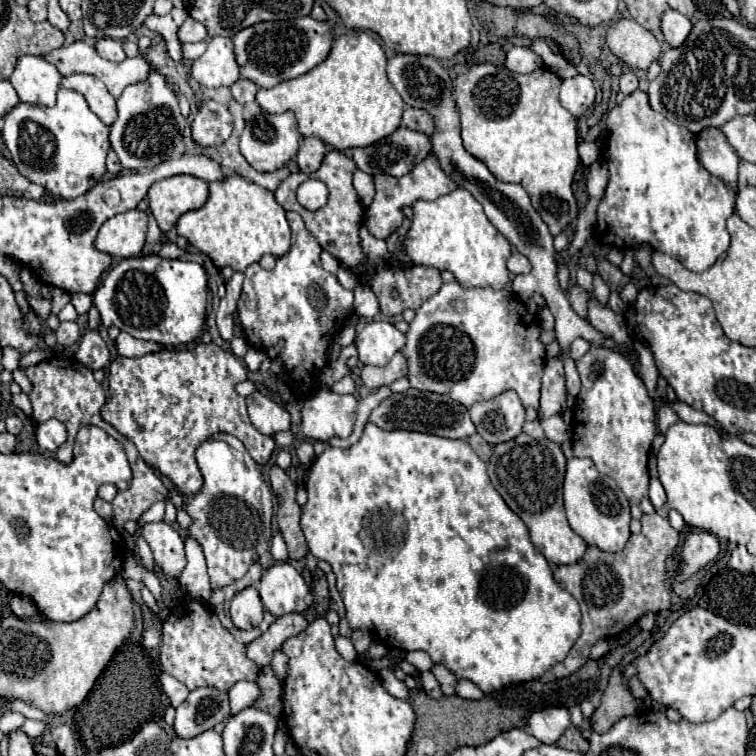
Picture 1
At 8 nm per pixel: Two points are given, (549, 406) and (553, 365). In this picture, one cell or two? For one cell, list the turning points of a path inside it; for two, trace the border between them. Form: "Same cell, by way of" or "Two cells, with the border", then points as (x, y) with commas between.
Same cell, by way of (553, 389)

